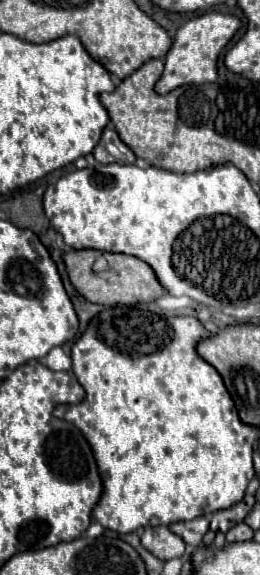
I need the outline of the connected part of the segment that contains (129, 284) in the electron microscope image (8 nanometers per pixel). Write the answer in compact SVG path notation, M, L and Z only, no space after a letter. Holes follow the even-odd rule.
M81 249L81 251L67 251L63 253L63 263L69 275L69 281L73 287L91 303L99 305L135 305L135 303L149 303L155 301L165 293L161 283L157 281L153 269L131 255L121 255L121 253L101 253L97 249ZM97 257L107 259L107 269L105 271L93 271L93 263Z

